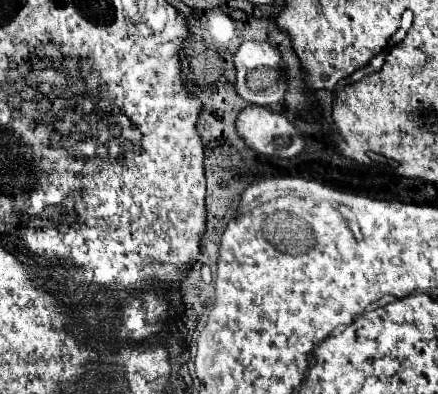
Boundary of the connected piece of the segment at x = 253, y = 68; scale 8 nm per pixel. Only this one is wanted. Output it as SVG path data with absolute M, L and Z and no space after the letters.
M243 42L235 54L237 68L237 94L249 104L269 106L283 100L287 92L287 74L281 68L281 52L269 42Z

